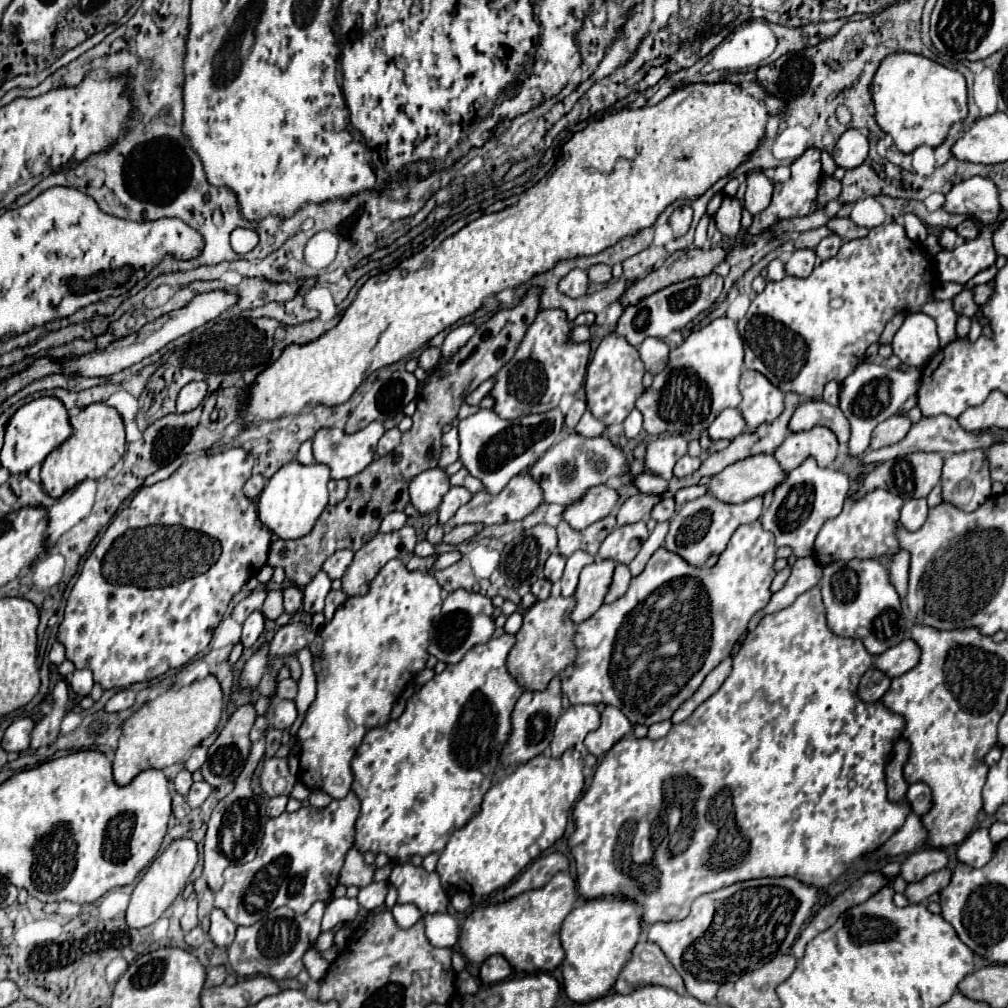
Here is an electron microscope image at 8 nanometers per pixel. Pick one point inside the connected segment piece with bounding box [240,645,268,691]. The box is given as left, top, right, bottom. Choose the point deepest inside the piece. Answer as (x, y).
(255, 666)

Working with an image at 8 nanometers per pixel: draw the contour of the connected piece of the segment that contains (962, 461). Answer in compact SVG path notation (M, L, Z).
M982 449L948 455L942 469L942 497L962 511L978 509L990 497L988 459Z

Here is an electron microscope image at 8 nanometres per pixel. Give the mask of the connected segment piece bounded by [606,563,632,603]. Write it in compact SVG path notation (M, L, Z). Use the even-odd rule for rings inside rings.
M618 563L616 565L616 569L614 569L614 577L612 577L612 585L610 585L610 589L608 589L608 593L606 593L606 603L612 603L612 601L616 601L618 597L622 597L624 593L626 593L626 589L628 589L628 583L630 583L630 569L628 569L628 565L624 565L624 563Z

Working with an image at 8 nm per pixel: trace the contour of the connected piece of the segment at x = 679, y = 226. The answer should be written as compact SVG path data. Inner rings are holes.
M684 205L684 207L678 207L674 209L672 217L670 217L670 225L672 225L672 231L674 231L674 237L680 237L688 231L692 223L692 207Z

